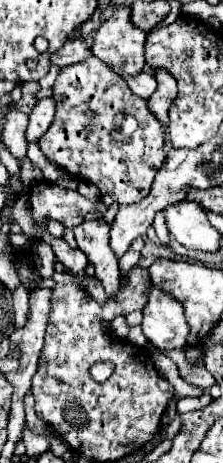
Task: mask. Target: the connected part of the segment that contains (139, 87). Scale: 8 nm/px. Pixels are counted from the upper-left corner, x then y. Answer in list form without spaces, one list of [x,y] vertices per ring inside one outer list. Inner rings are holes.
[[[140,71],[138,75],[126,75],[124,81],[130,85],[130,89],[134,91],[134,95],[142,97],[142,99],[148,99],[154,89],[156,89],[156,79],[152,73],[146,73],[146,71]]]

